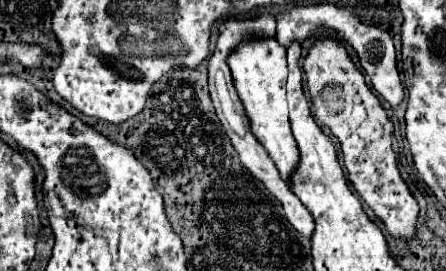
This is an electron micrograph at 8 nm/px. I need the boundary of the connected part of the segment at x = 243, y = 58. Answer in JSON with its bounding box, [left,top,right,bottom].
[228,38,298,190]

